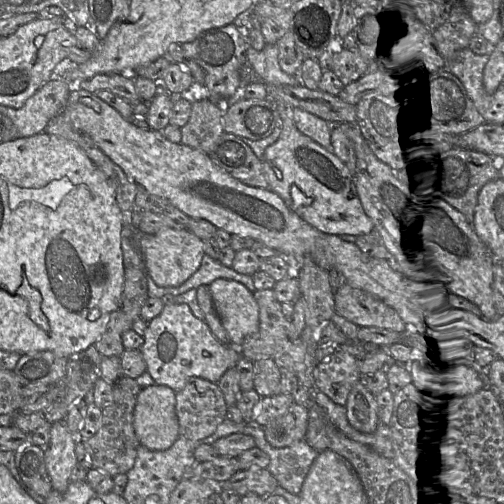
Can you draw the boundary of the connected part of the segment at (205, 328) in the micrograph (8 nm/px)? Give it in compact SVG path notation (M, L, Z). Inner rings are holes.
M185 303L166 304L161 313L148 322L143 337L144 343L139 351L145 360L147 372L156 384L166 385L175 392L182 390L191 377L217 383L242 357L237 347L220 342L205 320L197 318Z

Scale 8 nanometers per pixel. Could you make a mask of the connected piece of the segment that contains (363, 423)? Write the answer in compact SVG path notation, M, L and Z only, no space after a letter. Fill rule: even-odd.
M361 381L351 389L345 408L350 425L362 433L373 433L380 423L376 398Z

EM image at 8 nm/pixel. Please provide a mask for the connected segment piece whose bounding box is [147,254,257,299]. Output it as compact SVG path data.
M205 254L198 270L183 284L176 287L161 287L147 274L148 296L162 298L165 294L179 295L190 289L197 289L201 285L209 285L218 278L231 279L245 285L252 293L257 289L254 286L252 275L242 274L232 267L224 266Z

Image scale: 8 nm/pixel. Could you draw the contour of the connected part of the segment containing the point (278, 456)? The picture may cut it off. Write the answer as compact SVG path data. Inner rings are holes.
M247 423L243 433L252 436L256 447L269 456L270 463L267 469L279 486L292 494L299 495L319 452L309 446L306 440L294 442L283 448L273 447L266 440L264 428L254 423Z

